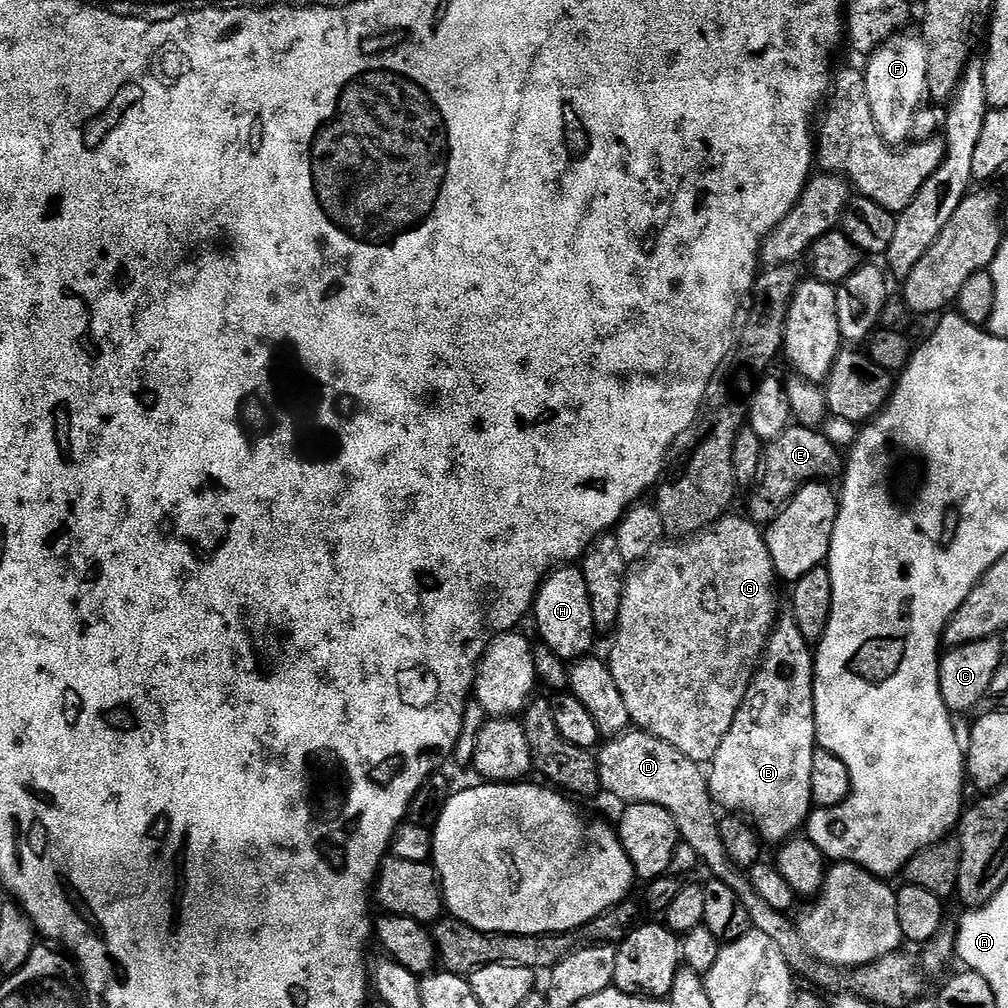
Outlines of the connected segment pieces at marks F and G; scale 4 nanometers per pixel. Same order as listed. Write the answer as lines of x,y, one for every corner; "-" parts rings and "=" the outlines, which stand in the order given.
908,34
897,35
881,44
867,57
868,68
863,69
866,92
870,98
870,108
876,122
876,130
887,144
893,146
904,146
909,143
914,126
914,114
922,107
928,96
928,48
919,35
904,35
=
725,514
722,519
697,535
680,538
675,542
661,543
639,565
641,568
637,572
635,569
629,575
628,581
624,584
618,622
614,635
611,637
611,639
613,638
612,653
607,653
606,656
608,669
614,674
614,682
618,682
618,690
622,690
622,702
626,702
629,721
637,729
646,731
659,740
665,740
667,744
674,746
674,750
686,754
686,758
690,758
701,766
707,765
714,758
718,746
722,746
722,738
726,738
726,734
746,698
746,690
750,686
752,675
760,667
760,662
764,658
764,647
768,644
768,638
772,635
778,619
778,611
776,612
778,577
772,565
770,550
764,541
764,532
743,515
740,515
741,517
732,515

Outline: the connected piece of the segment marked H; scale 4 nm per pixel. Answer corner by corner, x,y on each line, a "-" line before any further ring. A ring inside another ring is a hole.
561,566
549,575
536,593
534,617
540,631
543,647
565,662
575,662
593,651
592,643
598,639
594,626
594,614
590,610
590,594
586,590
586,578
576,566

